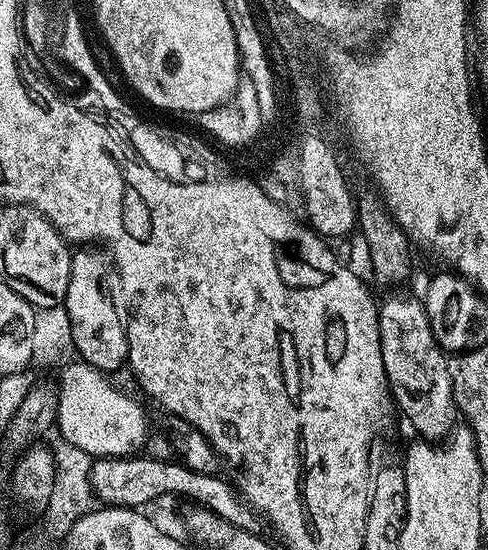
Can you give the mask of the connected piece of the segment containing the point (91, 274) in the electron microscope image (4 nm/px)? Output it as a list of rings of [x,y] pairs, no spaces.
[[[75,249],[70,256],[70,279],[64,305],[71,318],[71,340],[73,349],[78,349],[77,357],[97,370],[111,372],[127,365],[128,336],[119,303],[116,298],[114,303],[106,287],[106,266],[108,270],[108,258],[101,249]]]

